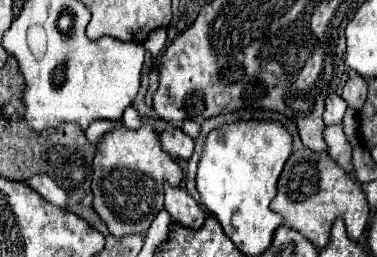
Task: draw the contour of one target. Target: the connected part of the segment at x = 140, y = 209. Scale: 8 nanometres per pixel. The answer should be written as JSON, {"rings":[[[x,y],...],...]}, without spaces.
{"rings":[[[143,124],[139,130],[119,126],[97,142],[91,182],[95,196],[93,206],[107,224],[109,232],[117,238],[135,232],[143,234],[145,228],[149,228],[153,216],[157,216],[157,212],[163,208],[163,182],[179,186],[181,180],[183,172],[179,164],[159,148],[157,132],[149,124]]]}

